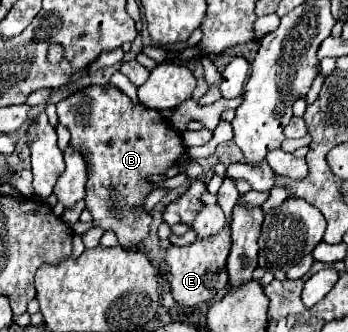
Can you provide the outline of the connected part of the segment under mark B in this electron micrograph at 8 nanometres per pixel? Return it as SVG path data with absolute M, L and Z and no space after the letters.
M88 86L84 90L78 90L70 98L58 102L56 106L58 106L60 124L66 126L72 134L70 146L80 150L86 160L86 170L88 170L86 210L92 214L92 224L100 226L104 232L112 230L120 246L134 248L136 244L148 238L152 224L152 216L142 206L146 196L154 190L154 182L150 182L148 176L152 176L152 172L166 172L186 154L186 146L180 132L176 132L168 124L168 120L160 116L158 110L134 104L124 92L120 92L114 86Z

